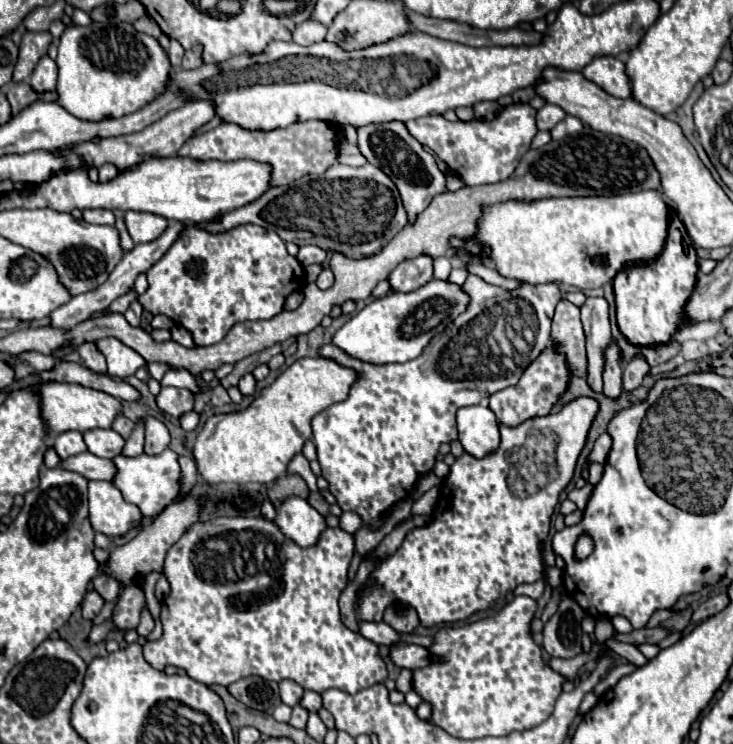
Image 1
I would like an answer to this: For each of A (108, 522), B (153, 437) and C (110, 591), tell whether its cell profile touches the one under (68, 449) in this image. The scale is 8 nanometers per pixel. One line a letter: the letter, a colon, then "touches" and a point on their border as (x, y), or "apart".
A: apart
B: apart
C: apart

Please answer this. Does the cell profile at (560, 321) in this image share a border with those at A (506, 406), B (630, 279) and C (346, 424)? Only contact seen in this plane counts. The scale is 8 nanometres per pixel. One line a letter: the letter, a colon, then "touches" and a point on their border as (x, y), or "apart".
A: touches (567, 363)
B: apart
C: touches (553, 317)

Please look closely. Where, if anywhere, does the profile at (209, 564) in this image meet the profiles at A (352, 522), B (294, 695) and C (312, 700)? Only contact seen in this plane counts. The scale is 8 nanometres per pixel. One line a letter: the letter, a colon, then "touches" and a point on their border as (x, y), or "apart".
A: touches (346, 530)
B: touches (294, 681)
C: touches (313, 690)

